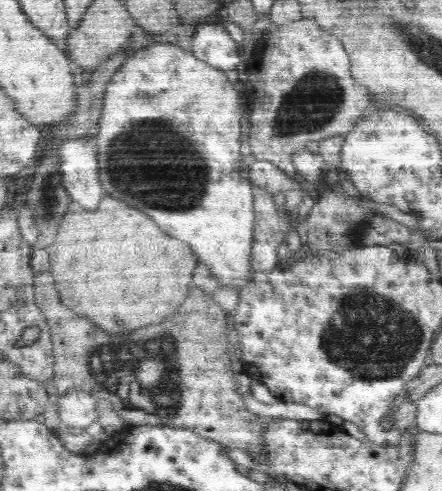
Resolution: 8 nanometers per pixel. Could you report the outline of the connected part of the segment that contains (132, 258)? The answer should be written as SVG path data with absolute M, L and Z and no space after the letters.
M106 196L96 212L86 212L74 202L60 221L58 233L52 236L52 246L47 249L49 271L56 281L62 304L74 314L86 317L94 326L110 334L122 334L152 324L158 326L160 322L177 316L178 308L192 284L192 270L198 264L198 258L188 244L166 236L146 214L112 196Z

